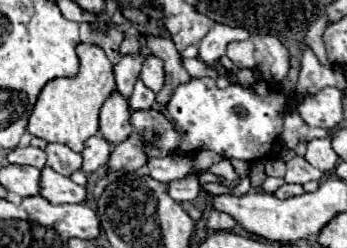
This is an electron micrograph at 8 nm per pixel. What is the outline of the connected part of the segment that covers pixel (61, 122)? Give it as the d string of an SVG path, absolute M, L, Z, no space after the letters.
M78 44L76 54L80 58L80 72L76 78L50 80L42 88L38 102L28 118L28 132L46 142L60 142L74 152L82 152L84 140L98 132L100 108L112 90L116 90L116 82L112 74L112 62L106 58L100 46Z

